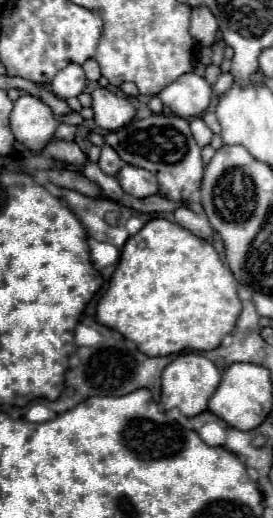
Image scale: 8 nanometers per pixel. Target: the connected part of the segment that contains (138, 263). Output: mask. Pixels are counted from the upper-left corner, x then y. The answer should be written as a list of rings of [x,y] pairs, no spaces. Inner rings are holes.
[[[154,218],[124,244],[110,286],[96,306],[96,322],[118,330],[146,356],[168,356],[182,350],[214,350],[222,338],[232,332],[240,312],[242,302],[236,298],[236,278],[224,266],[214,246],[196,238],[186,228],[180,228],[176,222]]]

